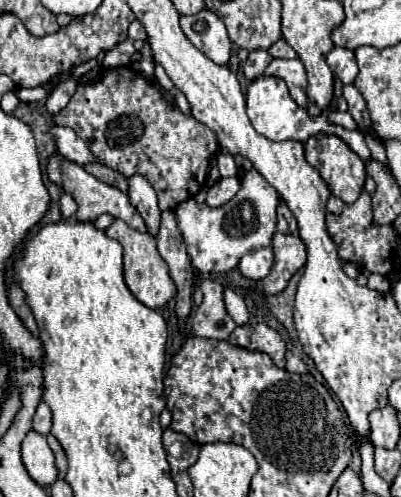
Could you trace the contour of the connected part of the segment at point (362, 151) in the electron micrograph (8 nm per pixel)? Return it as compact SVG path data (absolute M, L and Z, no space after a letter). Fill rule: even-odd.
M259 76L255 78L249 88L247 88L247 116L253 124L253 128L263 134L265 138L269 140L299 140L299 142L305 142L309 136L315 136L319 132L325 132L325 134L337 134L341 140L345 140L349 144L349 148L361 156L363 160L369 160L371 154L369 154L369 148L363 140L363 134L359 130L345 130L341 126L333 126L327 122L327 116L323 118L323 114L319 116L309 116L301 106L297 106L291 96L289 96L289 90L285 86L285 82L281 78L275 78L275 76Z

